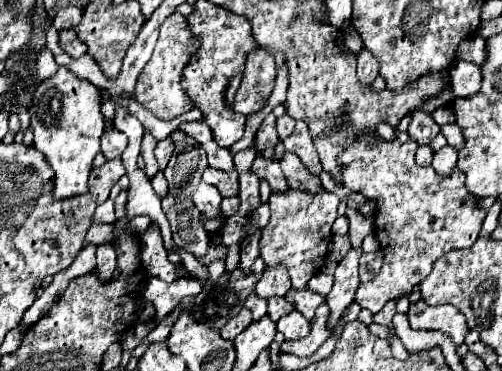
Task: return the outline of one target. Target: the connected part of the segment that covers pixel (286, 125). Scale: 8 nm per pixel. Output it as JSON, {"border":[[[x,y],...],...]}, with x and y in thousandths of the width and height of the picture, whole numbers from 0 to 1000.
{"border":[[[574,305],[550,321],[550,348],[554,348],[554,364],[558,364],[558,375],[574,369],[574,364],[586,353],[586,332],[590,332],[590,326],[586,326],[586,321],[582,321]]]}

